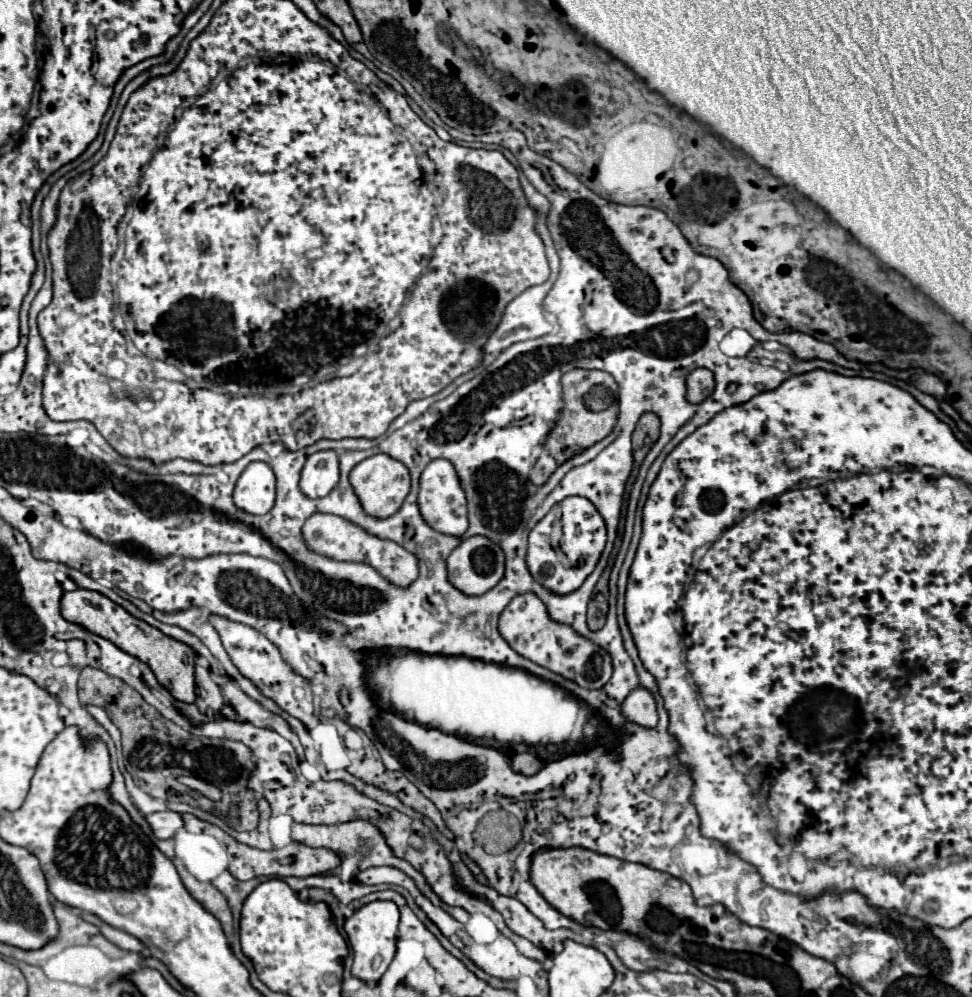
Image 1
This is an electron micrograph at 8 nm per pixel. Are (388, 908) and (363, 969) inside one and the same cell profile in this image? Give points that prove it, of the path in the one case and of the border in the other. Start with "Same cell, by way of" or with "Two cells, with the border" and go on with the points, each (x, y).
Same cell, by way of (372, 939)

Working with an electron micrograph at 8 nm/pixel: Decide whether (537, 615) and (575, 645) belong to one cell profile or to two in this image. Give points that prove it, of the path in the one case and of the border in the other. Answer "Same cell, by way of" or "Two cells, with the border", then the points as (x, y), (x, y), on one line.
Same cell, by way of (555, 629)

